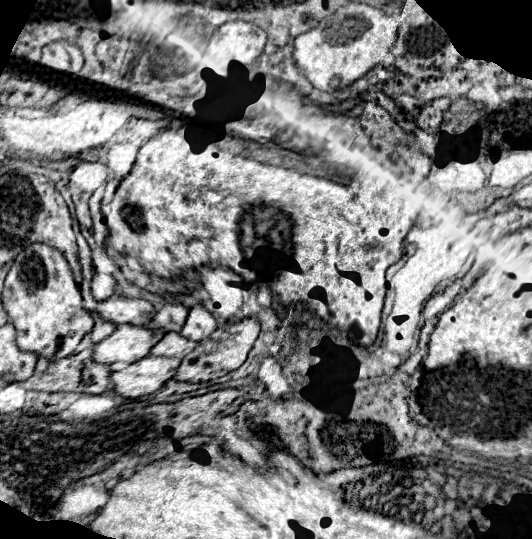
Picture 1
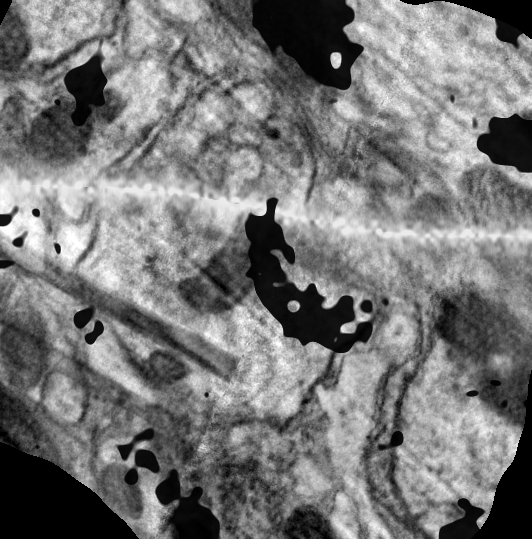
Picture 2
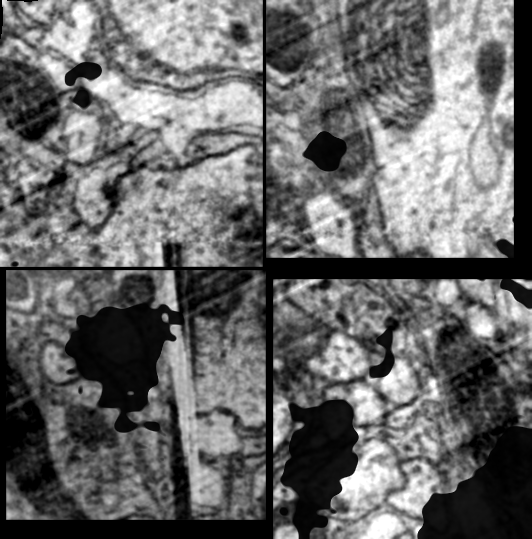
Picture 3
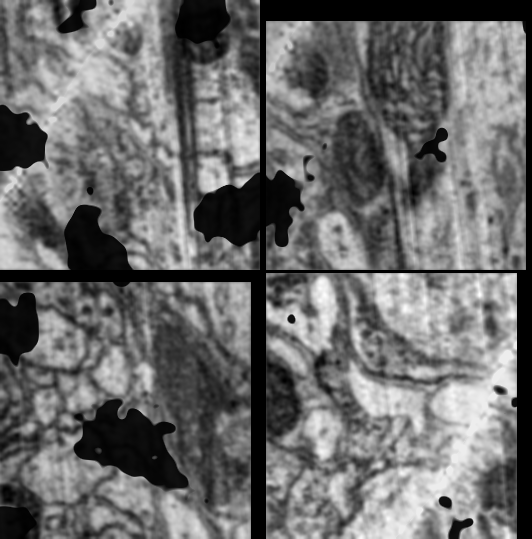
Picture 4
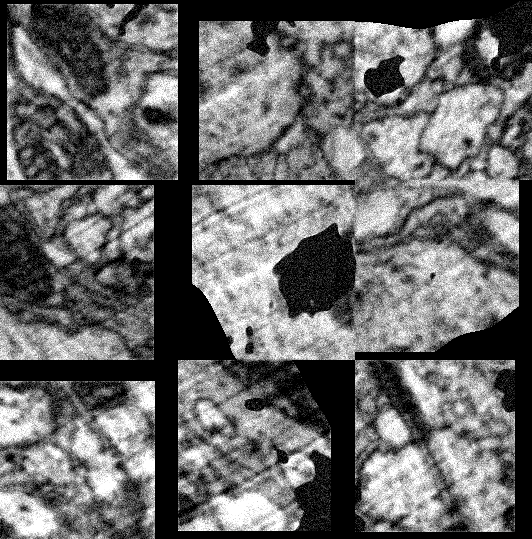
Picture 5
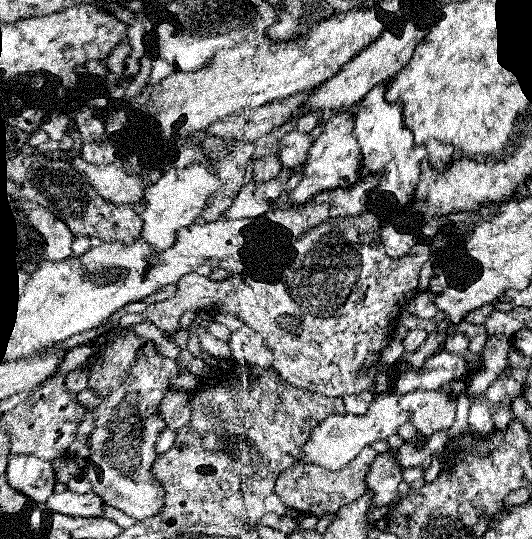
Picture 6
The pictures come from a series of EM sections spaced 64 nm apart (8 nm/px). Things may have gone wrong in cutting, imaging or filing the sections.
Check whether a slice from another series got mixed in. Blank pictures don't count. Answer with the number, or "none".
6

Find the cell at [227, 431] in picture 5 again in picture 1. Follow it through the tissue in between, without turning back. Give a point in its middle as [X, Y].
[234, 43]

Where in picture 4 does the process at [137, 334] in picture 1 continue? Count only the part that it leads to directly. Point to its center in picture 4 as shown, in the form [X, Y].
[79, 394]

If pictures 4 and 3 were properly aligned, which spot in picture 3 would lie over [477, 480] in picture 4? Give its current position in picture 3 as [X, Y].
[219, 211]

